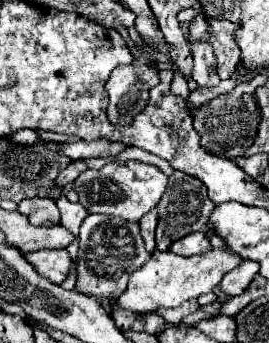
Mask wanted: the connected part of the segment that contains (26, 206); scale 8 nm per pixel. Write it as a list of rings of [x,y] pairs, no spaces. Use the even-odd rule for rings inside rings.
[[[31,198],[19,202],[17,208],[21,214],[27,214],[31,222],[53,226],[59,222],[59,210],[51,198]]]

